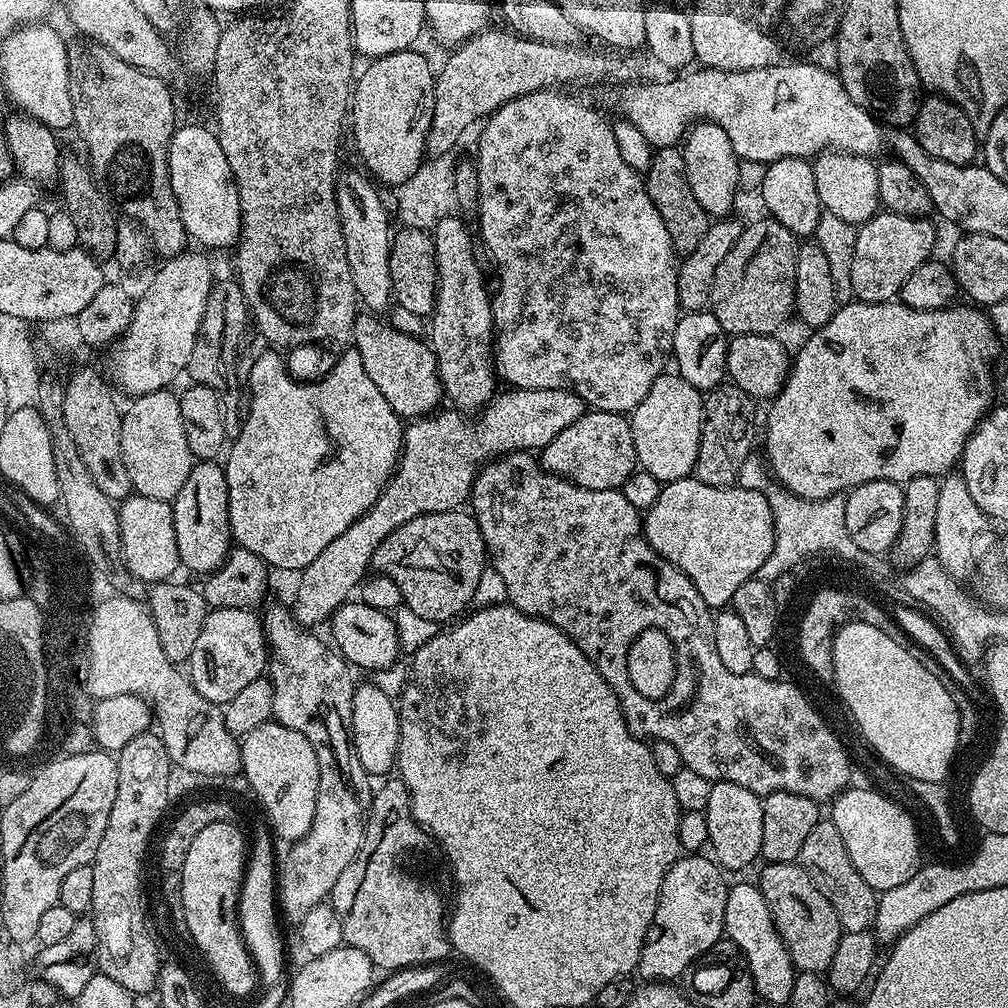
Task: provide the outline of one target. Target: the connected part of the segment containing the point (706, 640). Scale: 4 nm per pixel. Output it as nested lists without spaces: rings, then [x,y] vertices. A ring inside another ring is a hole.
[[[531,451],[507,452],[504,456],[497,456],[495,460],[483,465],[476,473],[470,493],[470,511],[478,522],[478,530],[491,568],[498,570],[498,573],[502,574],[502,582],[506,582],[507,603],[519,612],[525,612],[527,616],[536,616],[539,620],[558,626],[558,630],[566,633],[581,648],[586,658],[590,658],[592,665],[600,671],[602,678],[606,678],[610,690],[614,690],[624,720],[635,736],[650,736],[648,738],[670,742],[681,754],[683,767],[711,782],[725,780],[734,782],[734,786],[746,786],[746,790],[761,798],[769,796],[772,792],[789,792],[802,794],[817,802],[828,802],[849,787],[854,774],[845,768],[841,746],[836,744],[829,731],[825,731],[824,724],[821,724],[824,716],[817,707],[794,690],[790,681],[762,678],[753,671],[746,674],[730,674],[730,670],[722,666],[718,659],[718,650],[714,646],[713,609],[709,608],[702,594],[694,590],[694,582],[686,578],[683,570],[675,568],[669,560],[662,558],[644,539],[641,513],[634,506],[630,506],[630,502],[626,502],[623,491],[615,488],[586,490],[582,486],[570,483],[562,476],[548,472]]]

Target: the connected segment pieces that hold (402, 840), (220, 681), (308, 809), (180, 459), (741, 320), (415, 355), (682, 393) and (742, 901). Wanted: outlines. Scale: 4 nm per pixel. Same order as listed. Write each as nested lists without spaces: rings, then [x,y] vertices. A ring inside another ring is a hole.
[[[388,778],[383,781],[381,788],[375,789],[372,797],[372,807],[368,809],[368,823],[364,829],[364,845],[358,850],[356,857],[342,870],[342,878],[334,886],[330,903],[334,911],[342,918],[342,934],[344,944],[349,948],[362,950],[372,960],[377,969],[380,968],[412,968],[415,964],[432,964],[435,960],[443,958],[450,952],[450,941],[448,939],[448,925],[446,923],[446,908],[444,912],[444,900],[440,897],[440,892],[431,884],[432,880],[432,848],[434,852],[434,841],[427,828],[412,816],[412,800],[408,797],[408,791],[404,781],[399,778]]]
[[[213,608],[209,611],[206,622],[202,626],[202,634],[198,634],[198,643],[194,646],[194,654],[186,662],[186,675],[192,685],[211,704],[221,706],[230,702],[234,694],[240,693],[250,682],[254,682],[266,672],[266,633],[261,617],[251,608],[242,610],[226,610],[225,608]]]
[[[273,718],[242,737],[240,767],[242,776],[248,779],[253,794],[260,799],[260,804],[268,815],[264,816],[271,835],[277,841],[295,842],[302,839],[310,830],[310,822],[314,822],[314,806],[318,798],[318,754],[314,754],[314,746],[310,746],[310,741],[302,734],[298,734],[298,730],[282,726]]]
[[[163,388],[145,396],[135,397],[123,413],[120,421],[120,445],[122,462],[135,495],[158,498],[169,502],[176,499],[178,490],[186,486],[194,457],[186,442],[186,426],[182,426],[180,397],[174,391]]]
[[[771,218],[756,220],[745,227],[741,235],[734,242],[734,246],[720,259],[716,273],[712,279],[712,289],[708,292],[708,304],[718,318],[718,326],[728,333],[729,337],[750,334],[770,336],[779,333],[779,328],[791,317],[796,303],[794,290],[794,266],[796,265],[796,250],[798,238],[782,222]]]
[[[361,311],[352,327],[354,350],[362,358],[366,374],[370,374],[374,386],[382,390],[382,398],[386,398],[402,418],[419,418],[435,413],[441,407],[442,389],[436,356],[431,347],[425,341],[423,344],[419,335],[400,333],[387,319],[379,320],[376,316],[379,315]]]
[[[668,370],[654,378],[646,398],[630,414],[637,465],[661,482],[681,480],[696,471],[704,421],[704,396],[686,378]]]
[[[733,883],[729,887],[724,915],[724,936],[732,939],[737,950],[744,955],[743,963],[750,970],[757,997],[761,1001],[769,1000],[772,1004],[787,1005],[790,990],[794,990],[794,978],[798,969],[792,965],[790,954],[770,914],[770,906],[766,906],[766,898],[762,898],[755,883]]]

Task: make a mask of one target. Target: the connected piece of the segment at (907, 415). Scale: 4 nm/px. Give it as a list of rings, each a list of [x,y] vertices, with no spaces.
[[[899,302],[886,304],[852,304],[841,303],[836,312],[821,328],[815,329],[812,336],[800,348],[800,353],[795,353],[788,369],[788,380],[782,390],[772,397],[768,408],[768,421],[762,424],[762,444],[764,440],[764,456],[767,467],[774,475],[775,483],[796,496],[807,500],[821,500],[827,496],[839,496],[866,482],[889,480],[898,485],[905,485],[909,480],[919,476],[943,477],[951,473],[961,463],[964,447],[970,434],[986,413],[993,407],[992,392],[994,396],[994,372],[992,376],[992,359],[996,356],[996,342],[998,335],[992,327],[992,322],[979,307],[956,308],[949,306],[939,308],[933,312],[914,310],[910,306]]]

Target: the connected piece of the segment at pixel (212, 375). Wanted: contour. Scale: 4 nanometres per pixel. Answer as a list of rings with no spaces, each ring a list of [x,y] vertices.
[[[232,278],[217,279],[208,295],[200,336],[196,339],[194,354],[190,354],[190,362],[186,369],[187,375],[192,375],[191,379],[195,383],[209,386],[219,385],[220,375],[227,370],[228,363],[232,360],[232,351],[239,346],[240,339],[244,336],[244,323],[247,320],[249,323],[250,313],[239,283]]]

